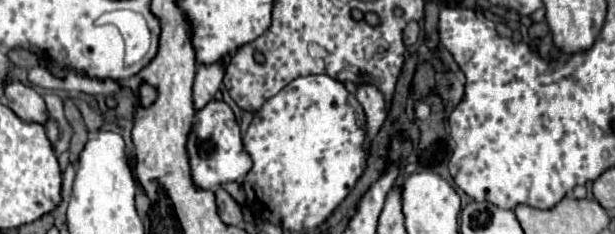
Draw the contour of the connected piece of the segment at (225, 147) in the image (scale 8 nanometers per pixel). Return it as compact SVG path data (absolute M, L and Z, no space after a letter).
M210 101L202 111L196 113L196 125L188 137L188 153L192 179L200 189L216 189L222 183L240 181L252 167L250 155L246 155L242 147L240 127L234 119L232 109L224 101Z

